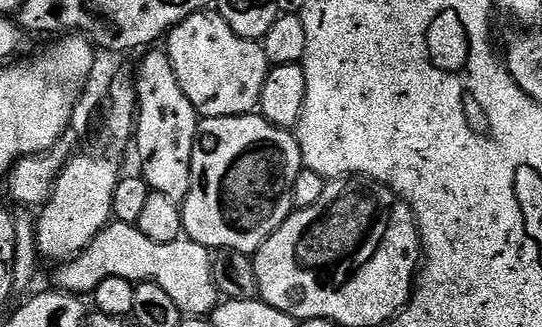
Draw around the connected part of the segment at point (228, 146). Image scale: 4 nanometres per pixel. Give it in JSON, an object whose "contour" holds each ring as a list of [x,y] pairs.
{"contour":[[[244,115],[241,117],[204,117],[202,120],[200,120],[199,123],[199,132],[195,134],[195,146],[193,147],[193,159],[191,160],[191,182],[189,183],[189,195],[185,200],[181,202],[181,208],[183,211],[183,231],[184,234],[190,240],[196,241],[197,243],[201,243],[206,249],[212,250],[212,251],[222,251],[225,249],[232,249],[233,251],[237,251],[238,253],[245,253],[248,255],[254,255],[258,253],[259,248],[264,245],[264,243],[269,240],[275,234],[276,231],[279,230],[281,227],[281,223],[285,223],[285,219],[287,217],[290,217],[293,210],[295,209],[295,204],[293,203],[293,183],[295,180],[297,180],[297,175],[302,171],[304,168],[303,163],[303,156],[301,155],[301,147],[299,146],[299,139],[298,136],[292,130],[289,129],[278,129],[276,125],[273,123],[269,123],[266,121],[266,119],[263,118],[261,115]]]}

